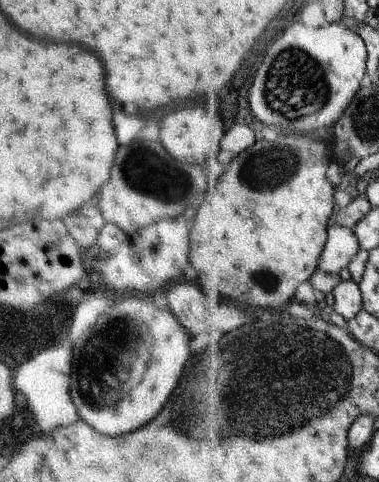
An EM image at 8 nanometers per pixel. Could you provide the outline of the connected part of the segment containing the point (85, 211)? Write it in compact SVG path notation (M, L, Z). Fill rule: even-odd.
M86 202L85 206L71 212L62 221L76 242L85 248L96 244L101 229L107 223L93 202Z

